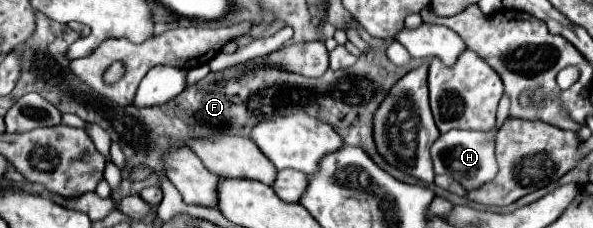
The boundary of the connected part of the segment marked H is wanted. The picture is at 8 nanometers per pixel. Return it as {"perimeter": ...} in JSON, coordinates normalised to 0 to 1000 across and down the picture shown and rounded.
{"perimeter":[[[847,425],[838,482],[836,557],[826,575],[755,575],[749,592],[742,592],[742,610],[728,636],[728,706],[732,706],[732,759],[735,768],[759,768],[762,785],[769,785],[786,838],[806,829],[820,803],[826,803],[826,785],[836,776],[840,759],[840,715],[836,715],[836,671],[833,671],[833,610],[840,566],[848,548],[857,513],[860,439],[857,425]]]}

